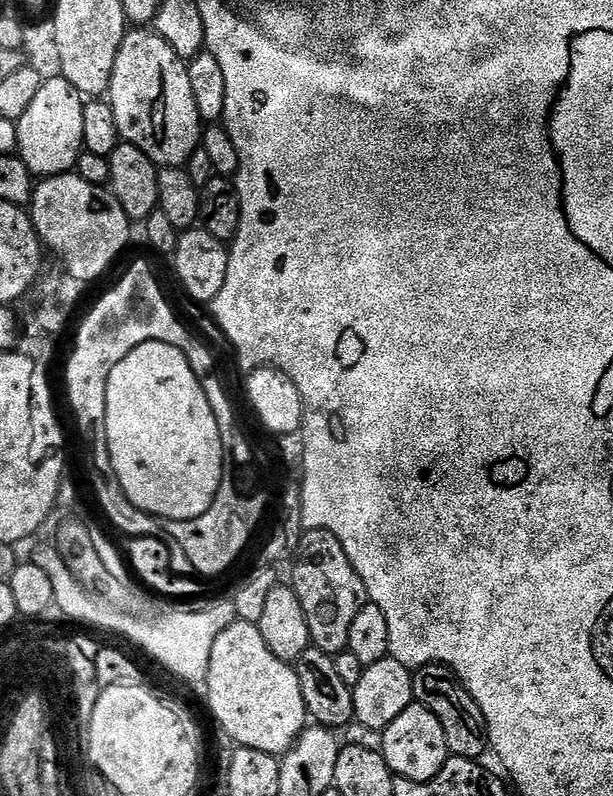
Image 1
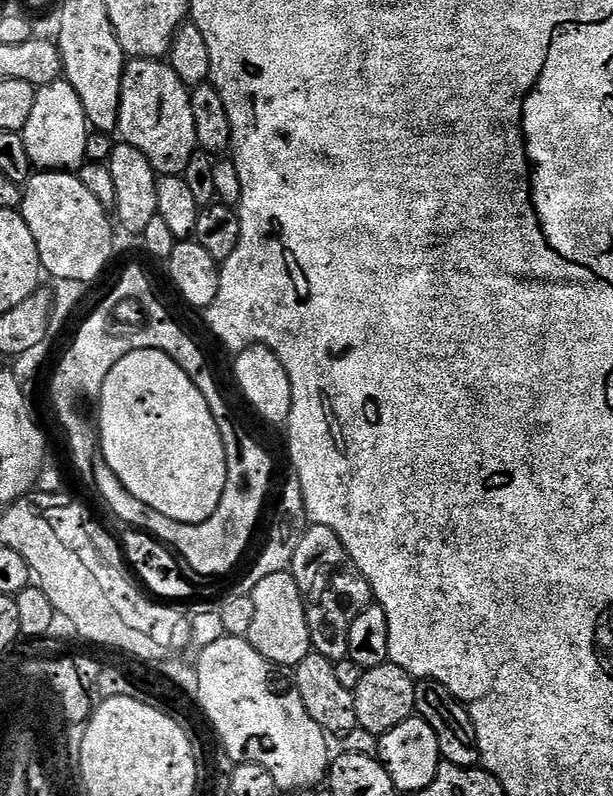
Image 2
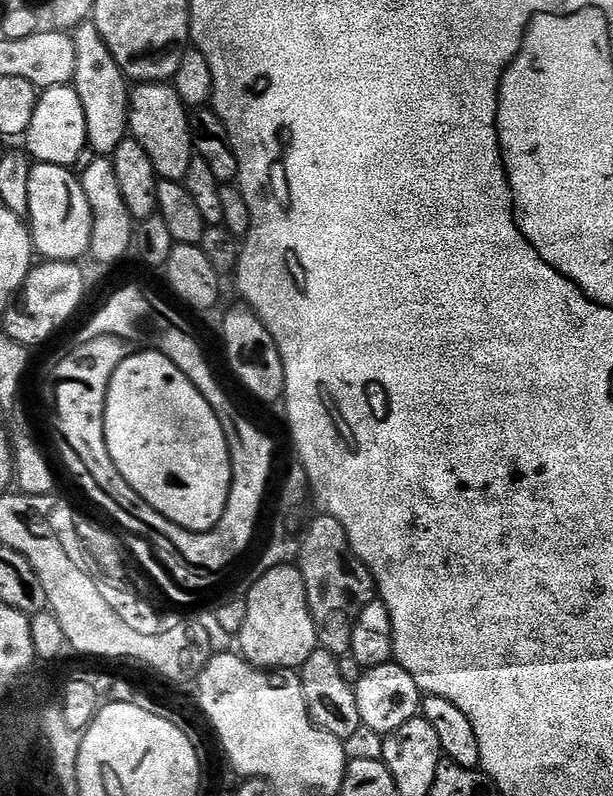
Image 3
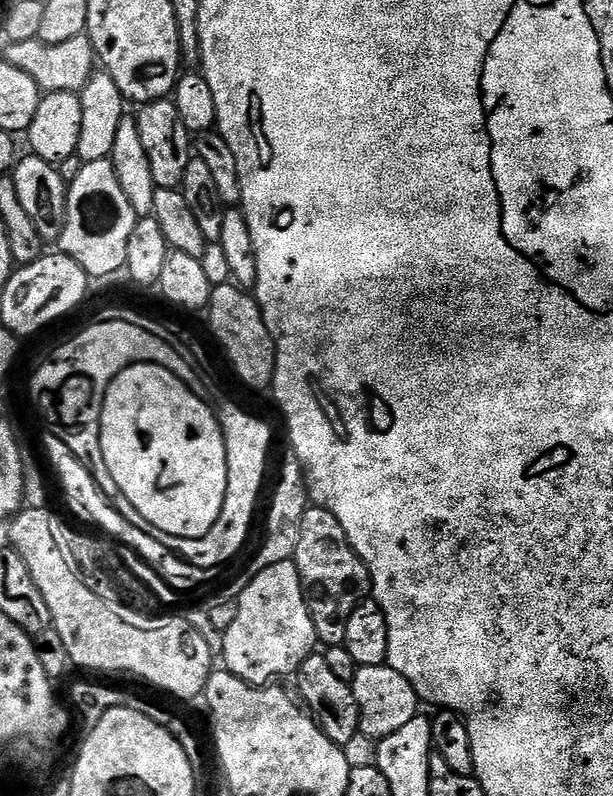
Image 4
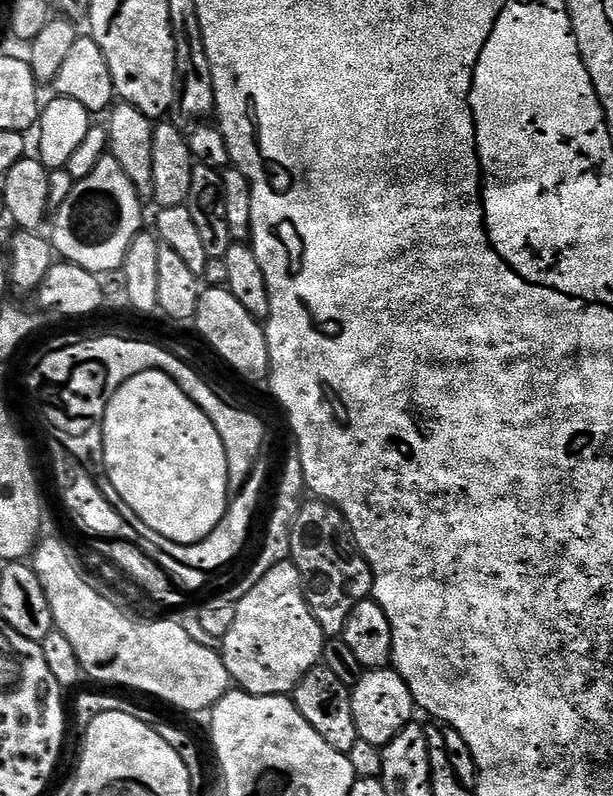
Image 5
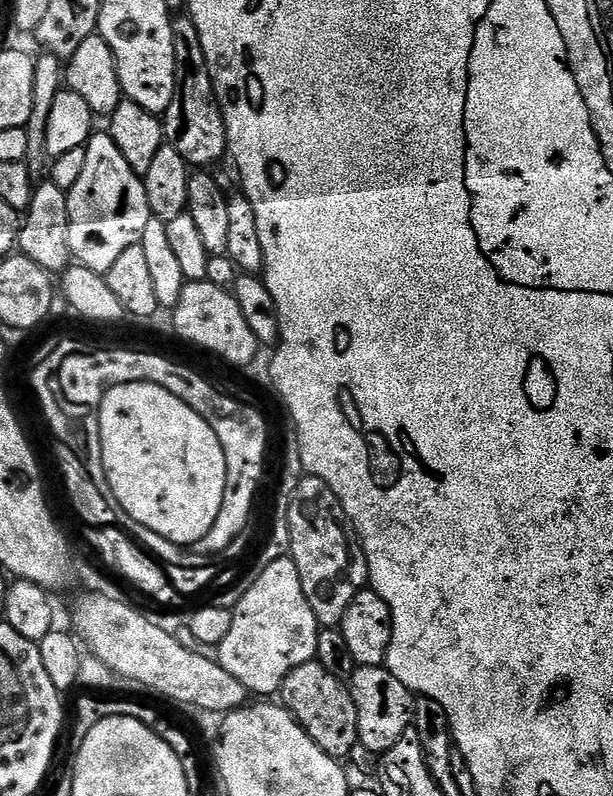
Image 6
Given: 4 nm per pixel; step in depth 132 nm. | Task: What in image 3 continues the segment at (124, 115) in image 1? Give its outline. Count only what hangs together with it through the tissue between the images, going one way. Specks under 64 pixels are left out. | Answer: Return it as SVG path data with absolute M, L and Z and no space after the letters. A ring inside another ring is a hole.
M168 82L136 84L128 98L128 110L131 139L138 141L142 150L150 154L150 162L154 162L157 177L160 180L183 181L186 170L190 170L194 153L188 125L190 112L182 98L178 98L176 89Z

